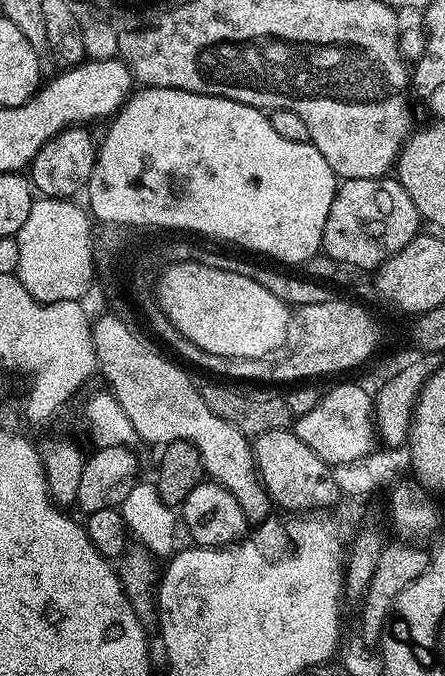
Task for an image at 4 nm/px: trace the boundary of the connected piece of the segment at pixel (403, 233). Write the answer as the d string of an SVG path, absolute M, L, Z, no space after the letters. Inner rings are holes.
M358 178L343 181L334 194L322 252L341 262L351 262L365 270L376 270L421 231L420 211L410 202L410 194L395 178Z

